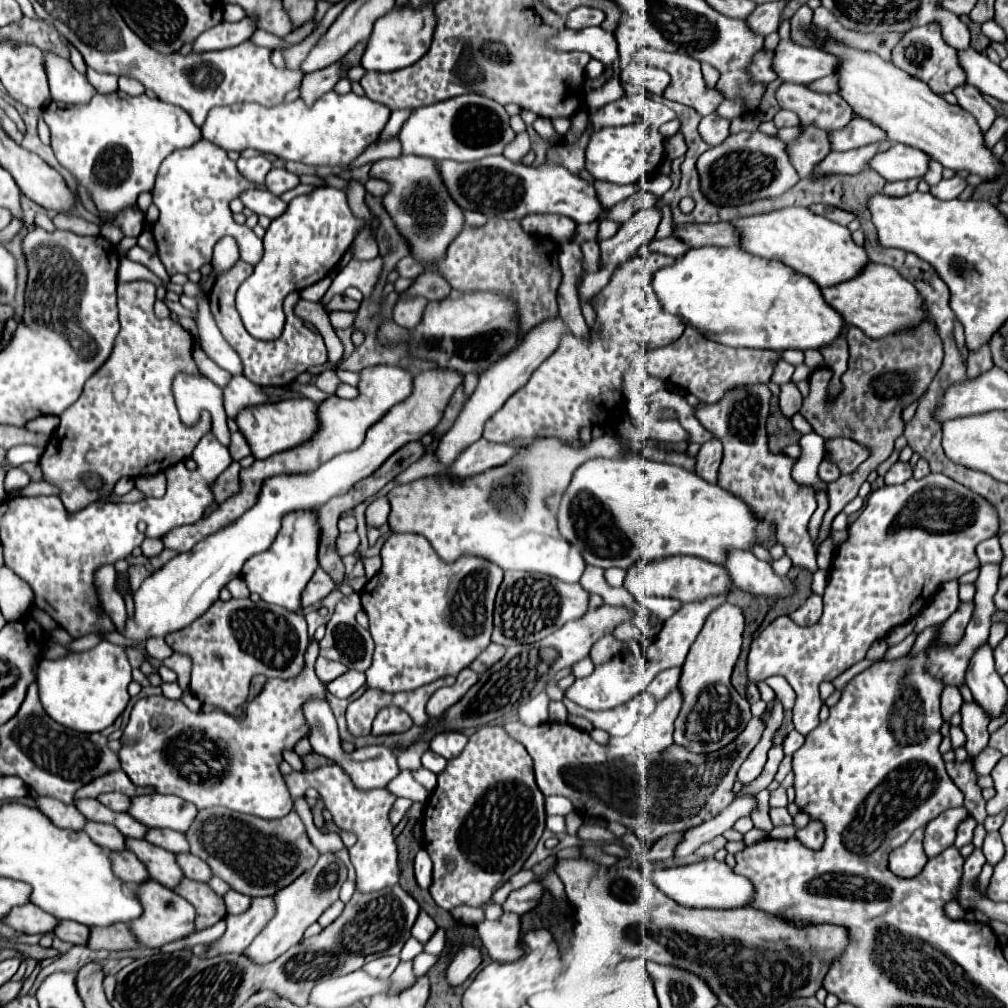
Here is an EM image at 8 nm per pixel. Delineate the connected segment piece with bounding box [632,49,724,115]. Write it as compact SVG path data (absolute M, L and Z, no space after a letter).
M638 49L632 61L648 63L652 67L660 67L660 69L668 71L671 81L663 96L668 100L696 109L700 115L712 113L724 101L722 93L718 93L716 89L708 89L704 85L704 79L702 79L702 73L700 73L700 63L692 61L692 57L684 57L684 55L678 55L678 53L664 53L664 51L658 51L658 49Z

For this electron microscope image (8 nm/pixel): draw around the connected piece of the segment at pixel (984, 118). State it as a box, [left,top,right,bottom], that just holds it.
[952,83,996,131]

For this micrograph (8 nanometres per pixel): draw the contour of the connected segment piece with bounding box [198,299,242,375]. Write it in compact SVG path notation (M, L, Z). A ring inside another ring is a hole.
M202 299L200 307L198 307L198 331L200 331L200 339L202 339L202 349L206 351L206 355L216 365L226 369L230 375L242 375L242 363L240 363L236 351L220 335L214 319L210 315L208 299Z

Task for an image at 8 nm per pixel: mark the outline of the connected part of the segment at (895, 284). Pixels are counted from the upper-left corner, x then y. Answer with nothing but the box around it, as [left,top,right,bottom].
[824,263,928,339]

